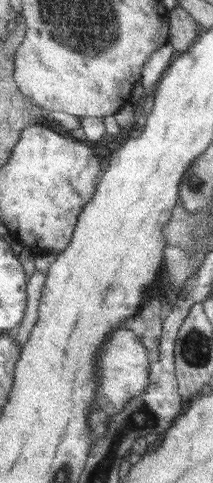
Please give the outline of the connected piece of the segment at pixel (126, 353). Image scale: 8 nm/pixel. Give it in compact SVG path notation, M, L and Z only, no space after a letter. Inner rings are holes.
M125 326L120 329L114 329L110 333L110 337L106 339L100 357L98 357L98 389L96 389L96 402L98 407L105 410L109 417L112 417L126 405L132 397L136 397L148 387L150 381L150 356L148 355L148 348L140 342L140 338L128 330Z

